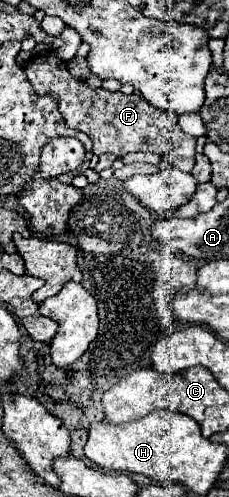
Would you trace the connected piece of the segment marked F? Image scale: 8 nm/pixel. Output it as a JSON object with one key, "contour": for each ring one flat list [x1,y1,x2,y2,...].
{"contour":[[55,53,33,57,33,61,25,65,25,77,33,85,35,93,55,97,59,111,71,129,83,131,91,137,95,155,113,153,117,157,123,157,129,151,153,151,169,161,173,161,175,157,195,155,195,139,181,131,177,115,163,113,161,109,151,109,151,105,147,105,147,101,139,97,139,93,123,95,121,91,91,89,87,83,73,79,67,67,57,61]]}

